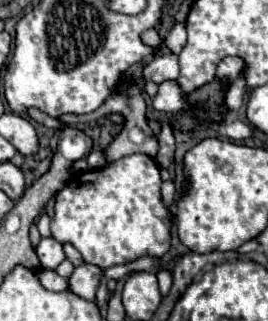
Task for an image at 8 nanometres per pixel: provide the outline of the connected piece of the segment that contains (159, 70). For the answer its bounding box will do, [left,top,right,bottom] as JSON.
[144,53,178,83]

